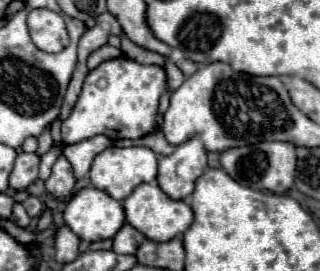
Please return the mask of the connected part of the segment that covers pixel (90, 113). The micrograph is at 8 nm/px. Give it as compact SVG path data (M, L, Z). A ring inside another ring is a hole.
M126 55L102 61L86 75L78 101L62 123L62 143L80 143L102 133L110 139L140 139L150 135L162 127L158 103L166 91L166 71L158 65L142 65Z

